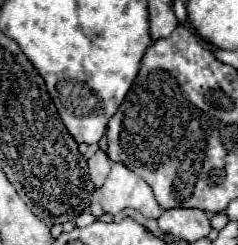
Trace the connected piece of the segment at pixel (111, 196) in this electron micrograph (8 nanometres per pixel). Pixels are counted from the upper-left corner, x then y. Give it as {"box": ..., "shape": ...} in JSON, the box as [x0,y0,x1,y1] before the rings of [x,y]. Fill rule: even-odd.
{"box":[99,164,163,220],"shape":[[[113,164],[103,188],[99,190],[99,202],[107,214],[117,214],[123,208],[135,208],[145,218],[153,220],[163,214],[163,210],[157,206],[151,186],[121,164]]]}

